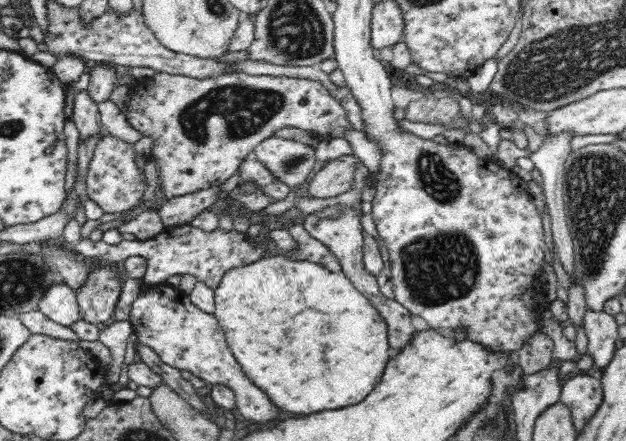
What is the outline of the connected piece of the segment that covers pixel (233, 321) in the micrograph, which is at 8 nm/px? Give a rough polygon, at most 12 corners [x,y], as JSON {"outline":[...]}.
{"outline":[[232,267],[214,316],[290,412],[362,402],[386,326],[341,272]]}

